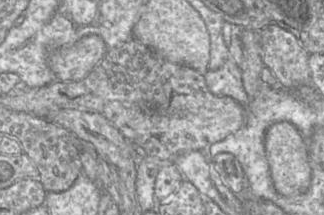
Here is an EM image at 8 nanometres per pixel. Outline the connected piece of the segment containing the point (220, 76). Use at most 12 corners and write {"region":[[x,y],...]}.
{"region":[[232,59],[204,78],[211,93],[233,98],[246,111],[253,97]]}

